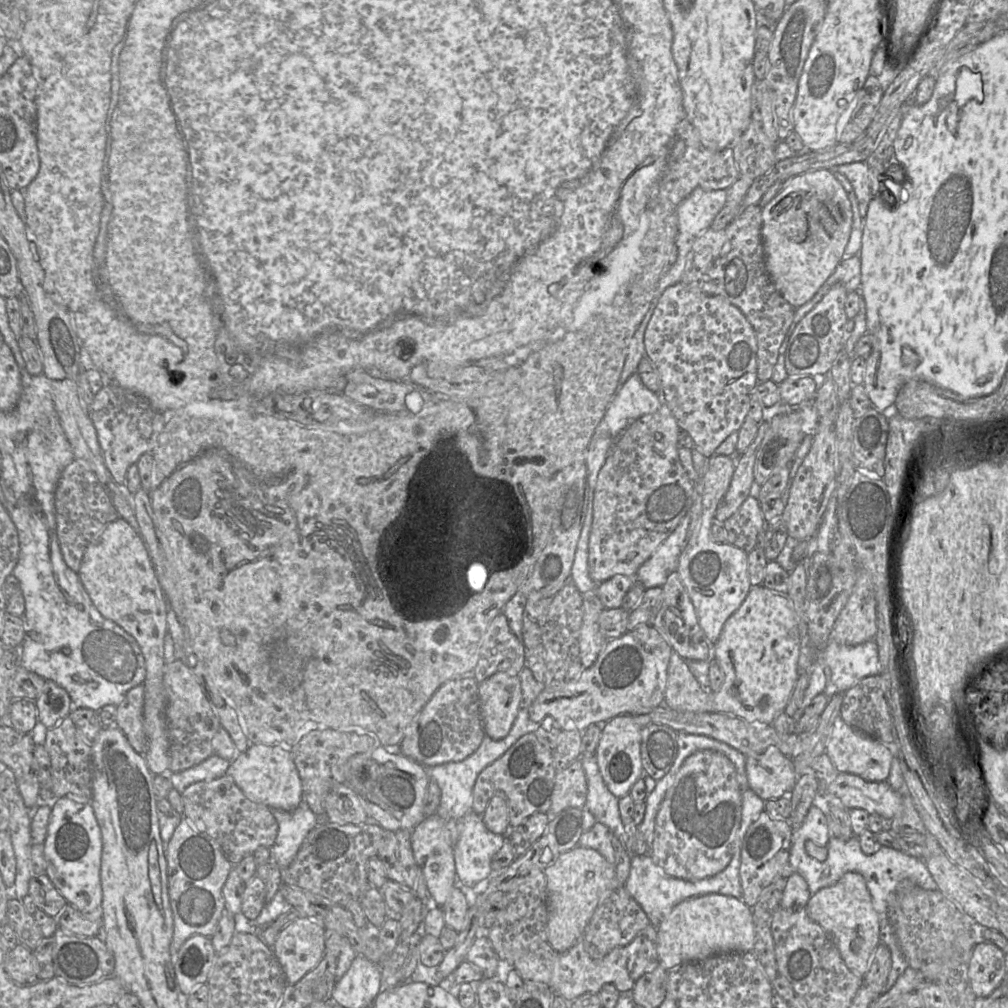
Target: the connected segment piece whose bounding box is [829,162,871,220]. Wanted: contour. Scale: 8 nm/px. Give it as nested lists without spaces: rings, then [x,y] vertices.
[[[854,162],[830,168],[831,172],[839,172],[851,183],[857,198],[860,215],[866,220],[871,201],[871,185],[868,166],[865,162]]]

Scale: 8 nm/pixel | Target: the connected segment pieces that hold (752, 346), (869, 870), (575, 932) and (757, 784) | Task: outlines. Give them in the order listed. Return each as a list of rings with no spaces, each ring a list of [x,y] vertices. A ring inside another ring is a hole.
[[[682,282],[665,289],[658,299],[652,317],[647,325],[644,335],[645,355],[651,360],[657,369],[661,387],[659,396],[663,404],[669,409],[682,432],[690,435],[694,443],[694,448],[706,458],[710,459],[716,449],[734,432],[738,432],[742,427],[750,408],[751,394],[755,391],[759,381],[757,379],[757,340],[755,331],[744,314],[733,304],[723,297],[710,296],[700,290],[688,286]]]
[[[813,804],[802,824],[793,829],[789,868],[789,875],[798,873],[806,880],[811,895],[824,887],[835,884],[847,872],[857,872],[864,877],[872,898],[873,907],[878,916],[880,942],[886,945],[891,953],[891,970],[884,987],[884,992],[889,991],[898,977],[908,967],[908,964],[889,921],[888,896],[903,880],[910,880],[925,890],[937,890],[938,886],[931,876],[925,861],[887,846],[881,846],[874,854],[866,855],[861,849],[859,836],[853,835],[848,840],[830,837],[825,814],[818,806]],[[808,840],[812,841],[816,846],[827,848],[827,857],[824,861],[820,862],[806,852],[805,842]]]
[[[575,846],[562,853],[557,860],[544,870],[547,887],[547,942],[559,953],[570,949],[584,931],[603,896],[620,886],[614,865],[598,851]]]
[[[768,747],[762,754],[746,757],[746,776],[749,788],[764,801],[788,796],[799,776],[790,757],[783,755],[776,747]]]

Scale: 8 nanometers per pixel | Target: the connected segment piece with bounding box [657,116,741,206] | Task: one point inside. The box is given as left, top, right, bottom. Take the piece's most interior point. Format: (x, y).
(690, 165)

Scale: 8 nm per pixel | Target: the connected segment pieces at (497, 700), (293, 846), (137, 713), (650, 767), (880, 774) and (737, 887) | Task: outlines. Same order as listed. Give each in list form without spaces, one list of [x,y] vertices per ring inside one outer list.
[[[497,672],[479,683],[478,695],[485,735],[493,740],[503,739],[522,704],[519,677]]]
[[[304,799],[294,810],[272,809],[272,812],[278,822],[278,834],[270,847],[271,861],[285,869],[294,860],[307,834],[328,819],[325,815],[316,815]]]
[[[144,685],[130,689],[117,706],[116,723],[127,737],[133,749],[144,755],[148,739],[143,726]]]
[[[649,724],[641,729],[641,764],[644,775],[658,781],[677,756],[677,732],[666,725]]]
[[[840,716],[834,721],[825,754],[830,758],[839,773],[856,774],[871,782],[887,781],[894,757],[894,751],[891,747],[857,731]]]
[[[742,798],[741,824],[732,842],[732,858],[727,867],[714,876],[696,881],[689,881],[675,878],[665,873],[663,868],[658,866],[649,853],[643,855],[632,855],[631,868],[629,876],[625,882],[628,893],[637,901],[646,913],[651,925],[658,928],[660,923],[671,911],[671,909],[680,902],[710,893],[723,894],[742,899],[742,887],[740,883],[740,863],[741,863],[741,845],[745,836],[747,803]]]

